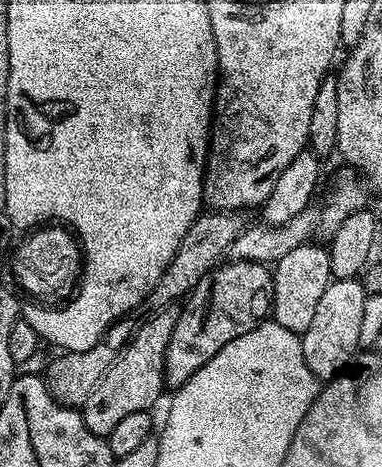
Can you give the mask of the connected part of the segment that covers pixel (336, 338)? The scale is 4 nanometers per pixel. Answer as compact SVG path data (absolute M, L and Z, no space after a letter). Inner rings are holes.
M334 279L328 289L324 289L308 329L301 332L304 361L318 380L329 381L355 362L360 351L360 325L364 322L366 296L366 288L358 279Z

